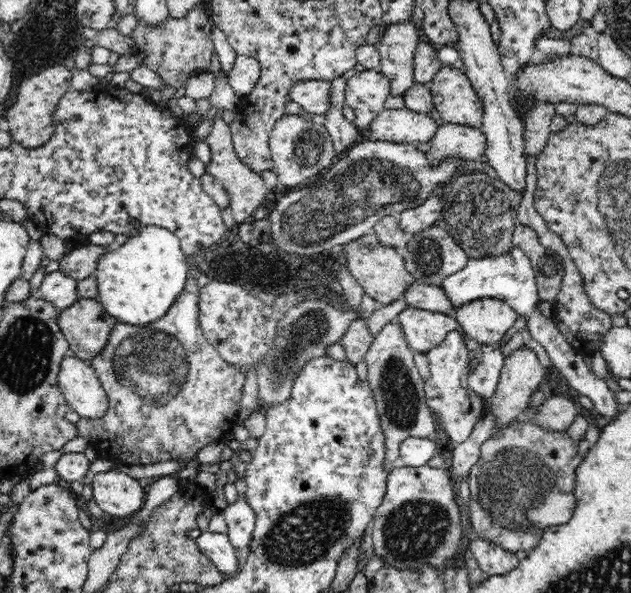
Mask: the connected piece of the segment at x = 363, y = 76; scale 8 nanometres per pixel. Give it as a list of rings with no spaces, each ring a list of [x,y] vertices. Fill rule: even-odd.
[[[368,69],[350,73],[346,82],[345,104],[355,113],[354,125],[361,130],[368,128],[384,109],[390,82],[379,70]]]

